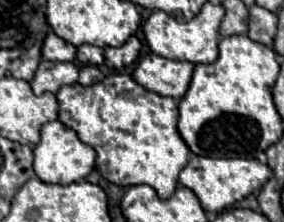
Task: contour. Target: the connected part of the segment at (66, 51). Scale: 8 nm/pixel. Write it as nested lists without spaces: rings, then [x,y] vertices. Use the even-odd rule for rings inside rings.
[[[53,32],[47,34],[43,42],[43,58],[45,60],[55,60],[55,62],[73,62],[77,54],[77,48],[73,44],[67,44]]]

